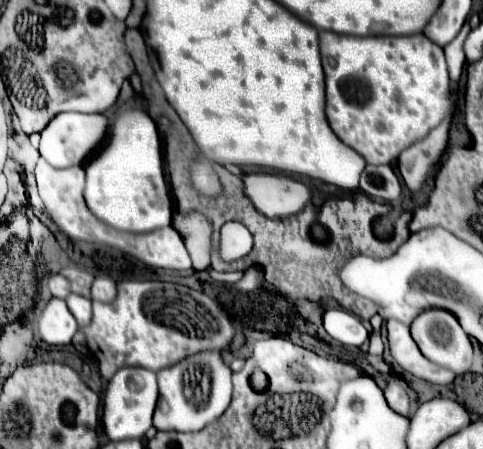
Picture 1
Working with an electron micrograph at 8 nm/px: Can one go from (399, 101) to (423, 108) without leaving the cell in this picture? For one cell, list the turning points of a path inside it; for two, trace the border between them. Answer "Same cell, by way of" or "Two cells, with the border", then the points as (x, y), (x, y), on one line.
Same cell, by way of (411, 102)

